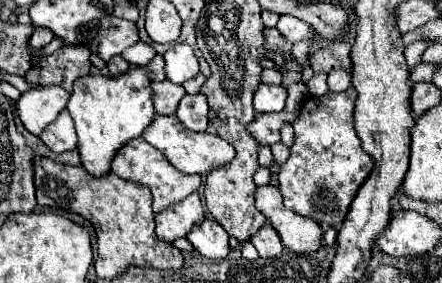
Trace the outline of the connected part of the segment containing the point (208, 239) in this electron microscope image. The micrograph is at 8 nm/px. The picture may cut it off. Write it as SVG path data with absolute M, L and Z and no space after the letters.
M203 219L189 231L189 243L209 259L225 259L229 255L229 235L227 231L213 219Z

